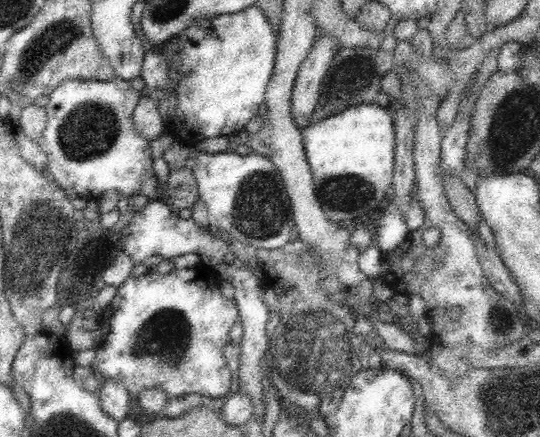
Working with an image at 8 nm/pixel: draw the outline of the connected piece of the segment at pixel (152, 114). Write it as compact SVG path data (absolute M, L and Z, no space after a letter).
M146 94L141 96L133 113L134 129L140 136L152 141L165 134L167 124L162 119L158 104Z

